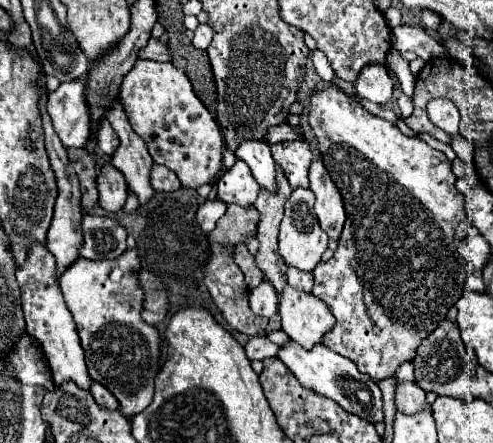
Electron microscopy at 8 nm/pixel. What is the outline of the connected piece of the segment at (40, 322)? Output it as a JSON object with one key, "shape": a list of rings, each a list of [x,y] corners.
{"shape":[[[34,245],[34,249],[30,251],[30,257],[26,259],[26,265],[22,265],[22,269],[16,271],[16,279],[20,285],[20,293],[22,293],[26,329],[42,345],[56,385],[64,385],[72,381],[80,389],[88,391],[92,385],[92,379],[86,371],[80,337],[76,333],[76,325],[70,317],[70,311],[66,309],[62,291],[58,289],[58,283],[54,281],[54,257],[50,257],[44,245]]]}

